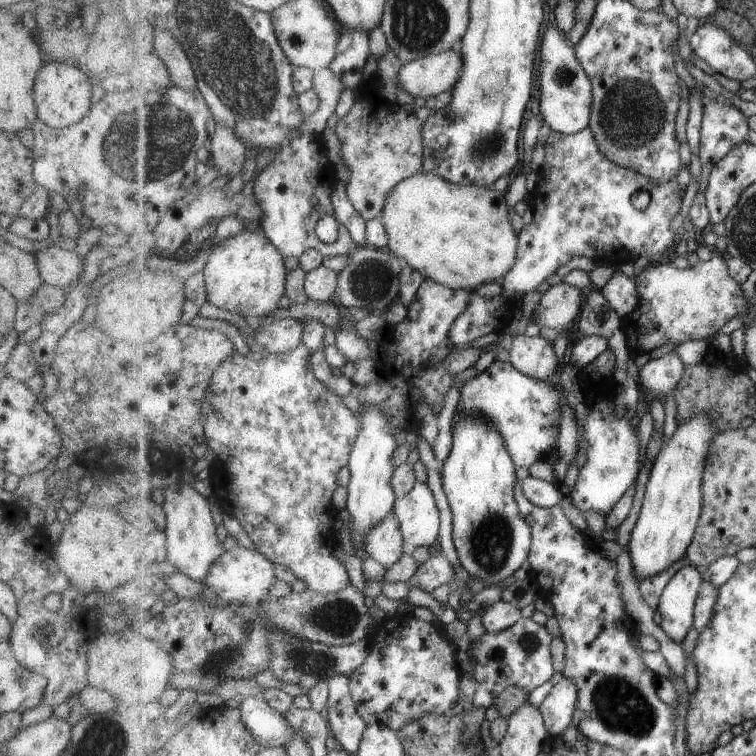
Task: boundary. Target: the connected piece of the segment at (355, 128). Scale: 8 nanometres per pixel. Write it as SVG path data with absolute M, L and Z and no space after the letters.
M389 48L377 61L374 77L368 80L369 84L375 85L375 92L356 98L350 111L336 124L342 159L351 171L345 185L347 196L366 221L380 216L385 210L387 196L397 184L424 168L427 152L423 128L426 120L415 114L415 96L399 84L403 66L401 58Z

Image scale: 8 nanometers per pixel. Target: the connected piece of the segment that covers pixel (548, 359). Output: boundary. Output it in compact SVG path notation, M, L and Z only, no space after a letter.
M517 335L512 339L509 354L519 372L542 381L551 378L565 361L558 356L553 344L540 335Z

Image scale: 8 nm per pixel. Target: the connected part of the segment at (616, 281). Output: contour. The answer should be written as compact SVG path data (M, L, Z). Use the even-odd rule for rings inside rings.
M629 271L613 274L609 282L601 289L611 308L623 319L637 310L642 297L638 284L629 278Z

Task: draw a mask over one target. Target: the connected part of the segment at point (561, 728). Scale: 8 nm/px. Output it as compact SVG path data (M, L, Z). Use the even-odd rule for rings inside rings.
M564 677L552 686L539 706L550 735L559 736L572 727L578 702L578 686L571 678Z

